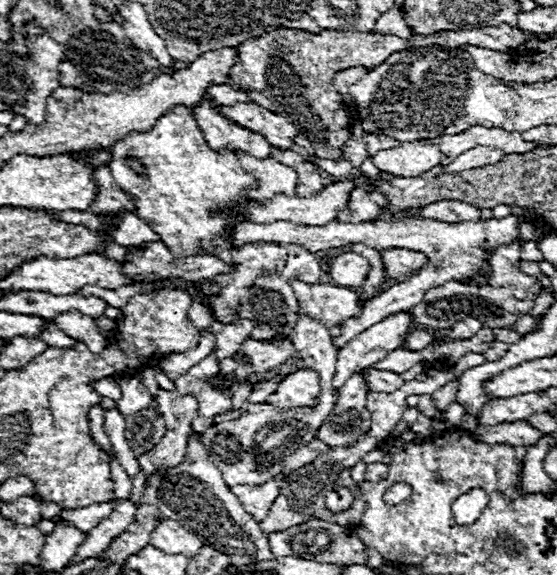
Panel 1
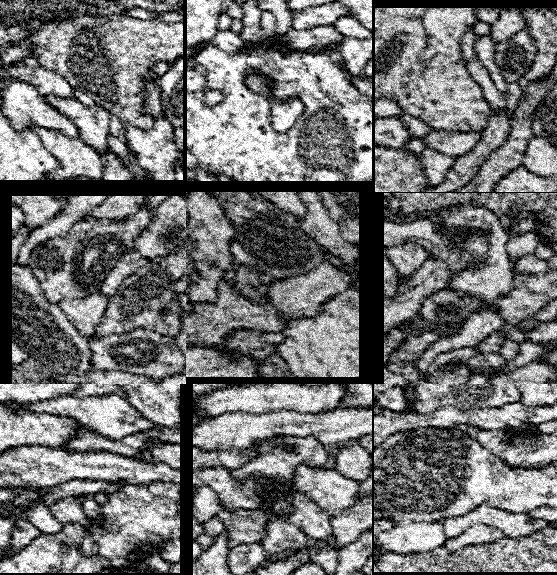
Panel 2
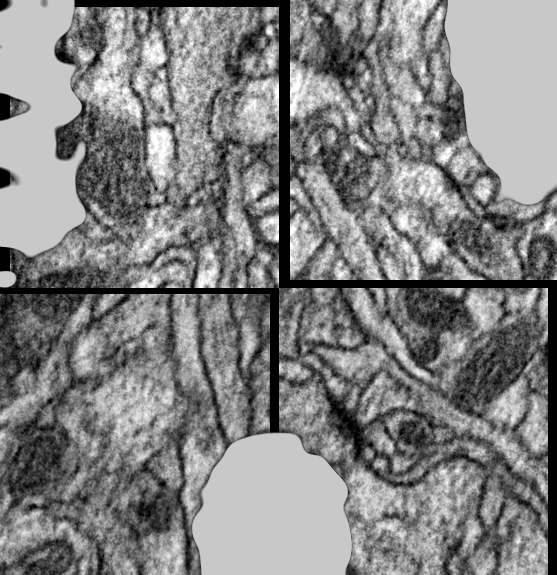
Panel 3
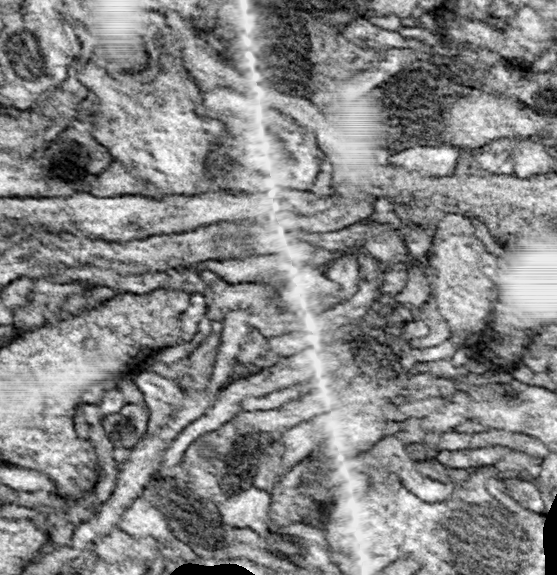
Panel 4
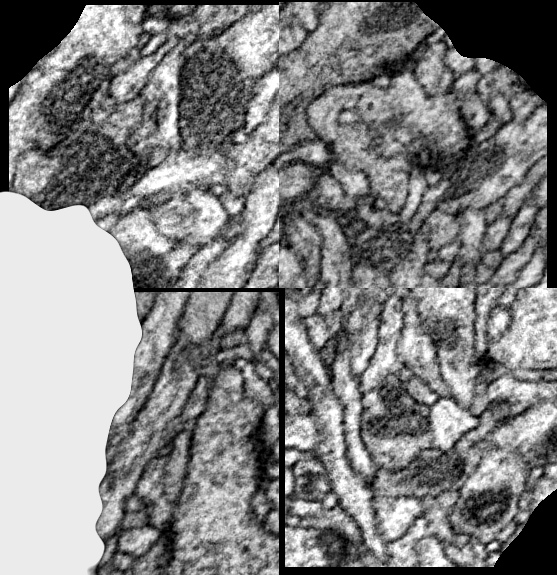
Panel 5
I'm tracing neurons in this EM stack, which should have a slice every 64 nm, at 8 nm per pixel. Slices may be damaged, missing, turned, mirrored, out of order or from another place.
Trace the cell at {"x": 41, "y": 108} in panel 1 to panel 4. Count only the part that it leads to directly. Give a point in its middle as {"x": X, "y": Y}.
{"x": 35, "y": 50}

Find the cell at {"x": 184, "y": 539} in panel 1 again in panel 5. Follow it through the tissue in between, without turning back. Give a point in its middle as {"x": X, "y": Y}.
{"x": 395, "y": 514}

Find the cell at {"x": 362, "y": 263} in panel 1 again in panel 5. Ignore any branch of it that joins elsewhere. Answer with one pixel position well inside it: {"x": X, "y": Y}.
{"x": 303, "y": 237}

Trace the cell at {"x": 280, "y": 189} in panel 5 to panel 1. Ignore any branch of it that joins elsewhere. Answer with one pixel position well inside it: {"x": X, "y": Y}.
{"x": 400, "y": 264}

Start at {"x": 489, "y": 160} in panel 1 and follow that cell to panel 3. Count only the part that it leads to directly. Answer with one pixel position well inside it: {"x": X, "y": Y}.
{"x": 159, "y": 92}

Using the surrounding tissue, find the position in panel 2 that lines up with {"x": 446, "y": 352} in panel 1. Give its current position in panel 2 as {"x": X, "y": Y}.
{"x": 459, "y": 353}

